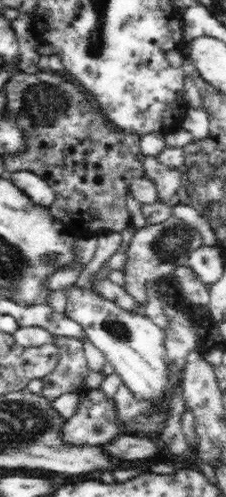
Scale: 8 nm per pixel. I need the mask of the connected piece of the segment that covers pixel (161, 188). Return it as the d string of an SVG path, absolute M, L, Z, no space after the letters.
M144 154L142 159L145 173L149 175L158 186L159 199L169 201L172 195L182 185L182 173L178 167L166 165L159 157L152 154Z

